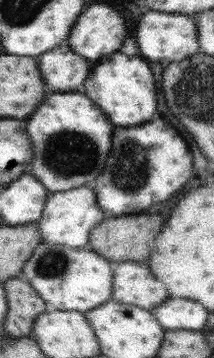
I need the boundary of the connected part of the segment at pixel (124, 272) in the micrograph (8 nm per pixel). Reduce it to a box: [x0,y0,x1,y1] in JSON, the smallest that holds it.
[109,263,167,311]

